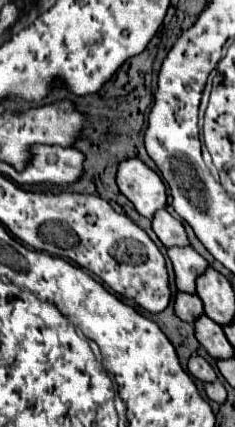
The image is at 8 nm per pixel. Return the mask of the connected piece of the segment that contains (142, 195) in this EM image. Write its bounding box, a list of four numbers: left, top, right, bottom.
[116,159,166,219]

